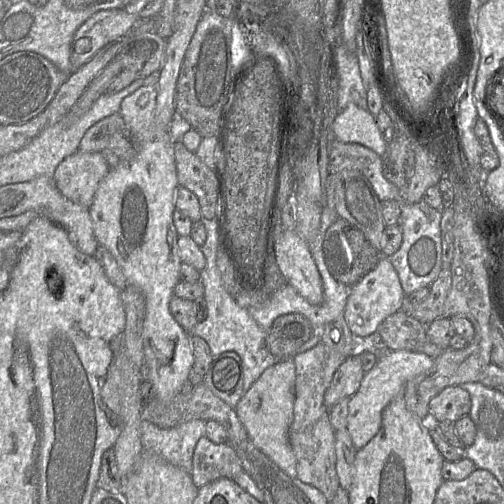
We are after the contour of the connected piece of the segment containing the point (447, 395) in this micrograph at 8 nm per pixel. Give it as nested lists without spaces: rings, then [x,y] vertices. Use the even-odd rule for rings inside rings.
[[[458,385],[447,386],[429,402],[429,416],[432,422],[456,422],[469,415],[470,409],[470,394]]]

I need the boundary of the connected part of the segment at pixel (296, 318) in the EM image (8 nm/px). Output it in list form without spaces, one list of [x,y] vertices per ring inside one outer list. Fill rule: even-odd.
[[[299,313],[278,316],[266,331],[265,346],[278,358],[293,358],[313,334],[310,321]]]

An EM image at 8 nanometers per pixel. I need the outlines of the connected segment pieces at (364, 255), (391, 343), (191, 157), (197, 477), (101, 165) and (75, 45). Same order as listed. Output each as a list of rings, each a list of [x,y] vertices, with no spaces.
[[[343,218],[326,230],[323,252],[330,272],[347,286],[353,286],[372,271],[382,257],[363,232]]]
[[[398,310],[378,327],[385,347],[389,350],[409,350],[437,358],[445,349],[433,344],[427,336],[427,325]]]
[[[180,140],[174,143],[178,182],[198,198],[202,217],[216,218],[218,177],[214,169],[204,164],[196,153],[188,150]]]
[[[206,436],[200,438],[195,447],[192,465],[191,476],[198,489],[221,478],[234,479],[244,471],[228,442],[215,444]]]
[[[76,151],[58,165],[53,179],[66,199],[90,209],[99,184],[110,169],[101,152]]]
[[[113,8],[98,11],[75,32],[71,44],[70,64],[73,72],[79,70],[103,46],[128,34],[139,17]]]

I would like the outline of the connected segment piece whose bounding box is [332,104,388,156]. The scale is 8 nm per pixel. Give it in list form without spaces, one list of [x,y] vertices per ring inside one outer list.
[[[349,104],[337,113],[332,130],[336,140],[361,144],[381,156],[388,145],[379,130],[375,116],[368,109],[362,109],[355,104]]]

